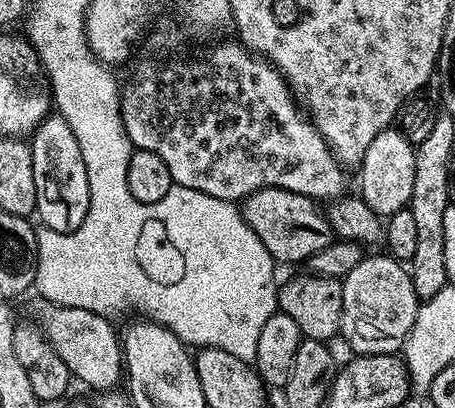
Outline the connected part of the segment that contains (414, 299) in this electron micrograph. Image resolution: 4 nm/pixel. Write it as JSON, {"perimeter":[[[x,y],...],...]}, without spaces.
{"perimeter":[[[390,255],[382,256],[364,256],[363,260],[357,263],[357,267],[353,267],[353,271],[349,271],[349,275],[342,278],[343,314],[339,324],[341,337],[342,340],[347,340],[359,355],[398,354],[417,319],[421,304],[404,262],[397,261]]]}

